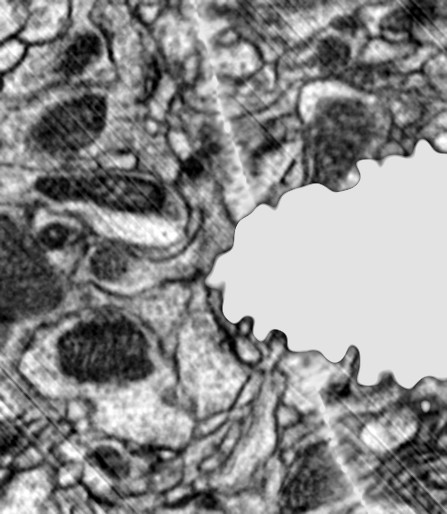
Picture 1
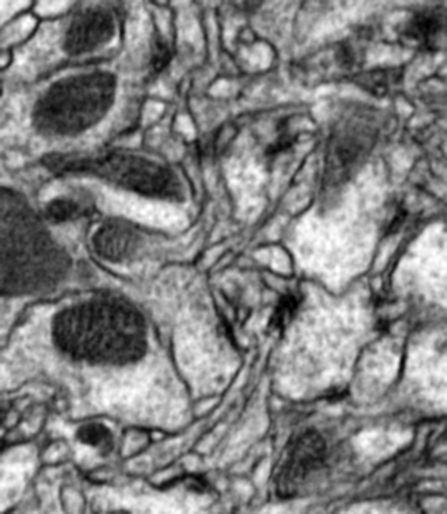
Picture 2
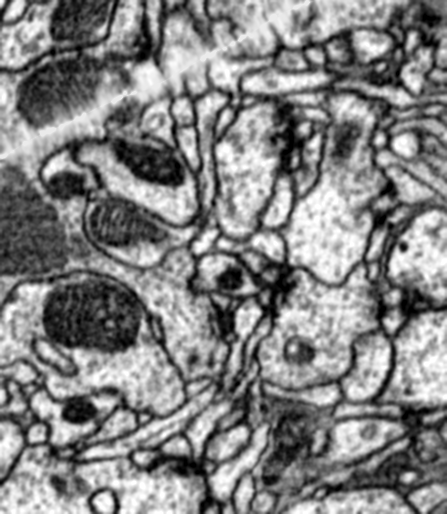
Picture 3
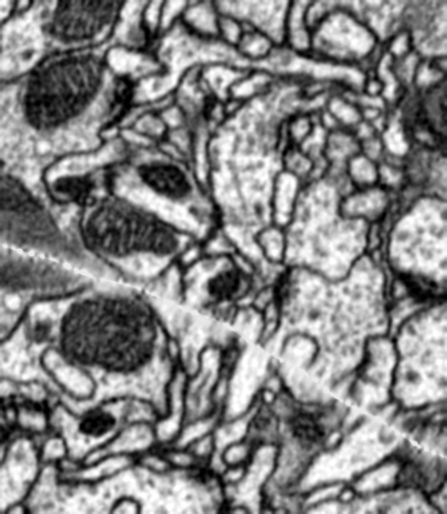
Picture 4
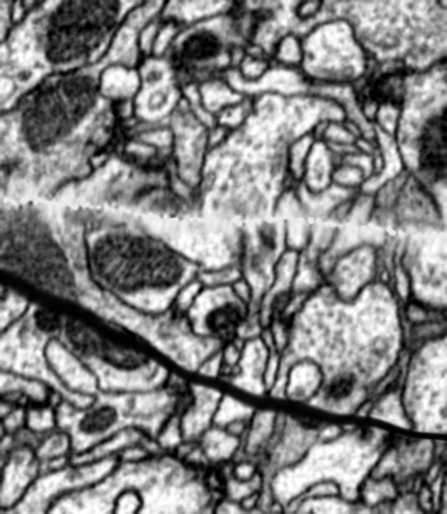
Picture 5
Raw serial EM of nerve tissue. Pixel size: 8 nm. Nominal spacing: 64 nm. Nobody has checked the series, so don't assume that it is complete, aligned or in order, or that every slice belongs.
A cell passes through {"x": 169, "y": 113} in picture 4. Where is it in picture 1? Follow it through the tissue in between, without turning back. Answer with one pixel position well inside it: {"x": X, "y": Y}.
{"x": 186, "y": 148}

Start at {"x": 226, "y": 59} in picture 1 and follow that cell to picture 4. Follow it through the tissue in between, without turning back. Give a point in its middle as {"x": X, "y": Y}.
{"x": 253, "y": 44}

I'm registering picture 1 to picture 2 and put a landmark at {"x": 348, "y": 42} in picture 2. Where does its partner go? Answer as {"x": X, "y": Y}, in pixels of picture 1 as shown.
{"x": 332, "y": 40}

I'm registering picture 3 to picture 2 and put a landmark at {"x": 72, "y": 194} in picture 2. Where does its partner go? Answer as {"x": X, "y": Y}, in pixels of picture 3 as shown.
{"x": 69, "y": 173}

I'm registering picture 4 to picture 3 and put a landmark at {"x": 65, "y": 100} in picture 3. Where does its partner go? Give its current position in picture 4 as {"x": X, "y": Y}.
{"x": 72, "y": 99}

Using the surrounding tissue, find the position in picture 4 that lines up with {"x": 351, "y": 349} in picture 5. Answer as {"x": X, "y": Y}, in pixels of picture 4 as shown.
{"x": 343, "y": 320}

